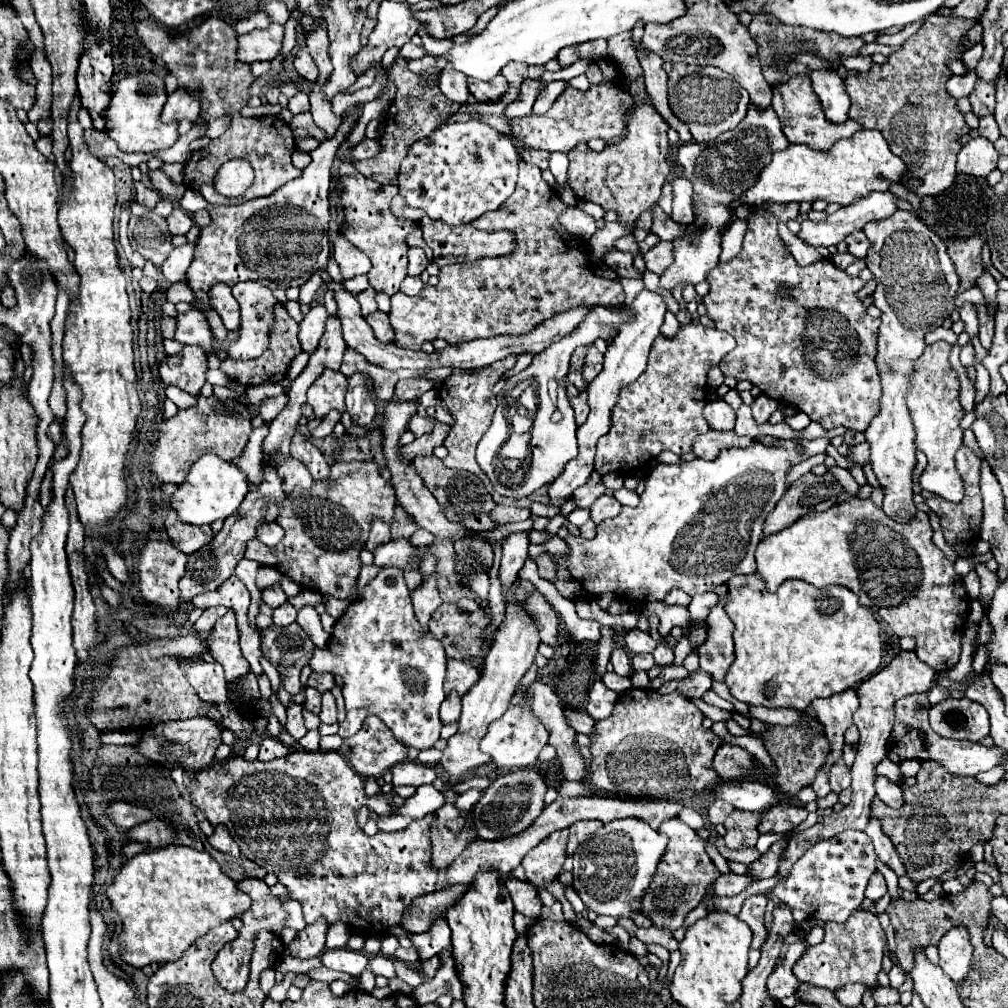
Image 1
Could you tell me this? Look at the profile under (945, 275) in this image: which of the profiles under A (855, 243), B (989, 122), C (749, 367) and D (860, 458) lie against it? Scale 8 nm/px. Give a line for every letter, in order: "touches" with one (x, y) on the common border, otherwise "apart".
A: touches (869, 243)
B: apart
C: touches (878, 375)
D: touches (869, 449)

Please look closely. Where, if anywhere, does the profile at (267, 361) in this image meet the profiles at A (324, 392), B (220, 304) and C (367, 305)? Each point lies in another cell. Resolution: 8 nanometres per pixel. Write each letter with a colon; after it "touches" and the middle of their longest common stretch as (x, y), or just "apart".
A: apart
B: apart
C: apart

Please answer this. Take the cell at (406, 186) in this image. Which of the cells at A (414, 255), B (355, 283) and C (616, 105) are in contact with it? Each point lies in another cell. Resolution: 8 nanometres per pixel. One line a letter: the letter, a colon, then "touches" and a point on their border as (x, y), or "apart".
A: apart
B: apart
C: touches (512, 140)

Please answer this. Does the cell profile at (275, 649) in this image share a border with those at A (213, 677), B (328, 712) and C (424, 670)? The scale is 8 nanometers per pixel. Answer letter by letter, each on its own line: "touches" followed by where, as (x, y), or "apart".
A: apart
B: apart
C: touches (312, 656)

